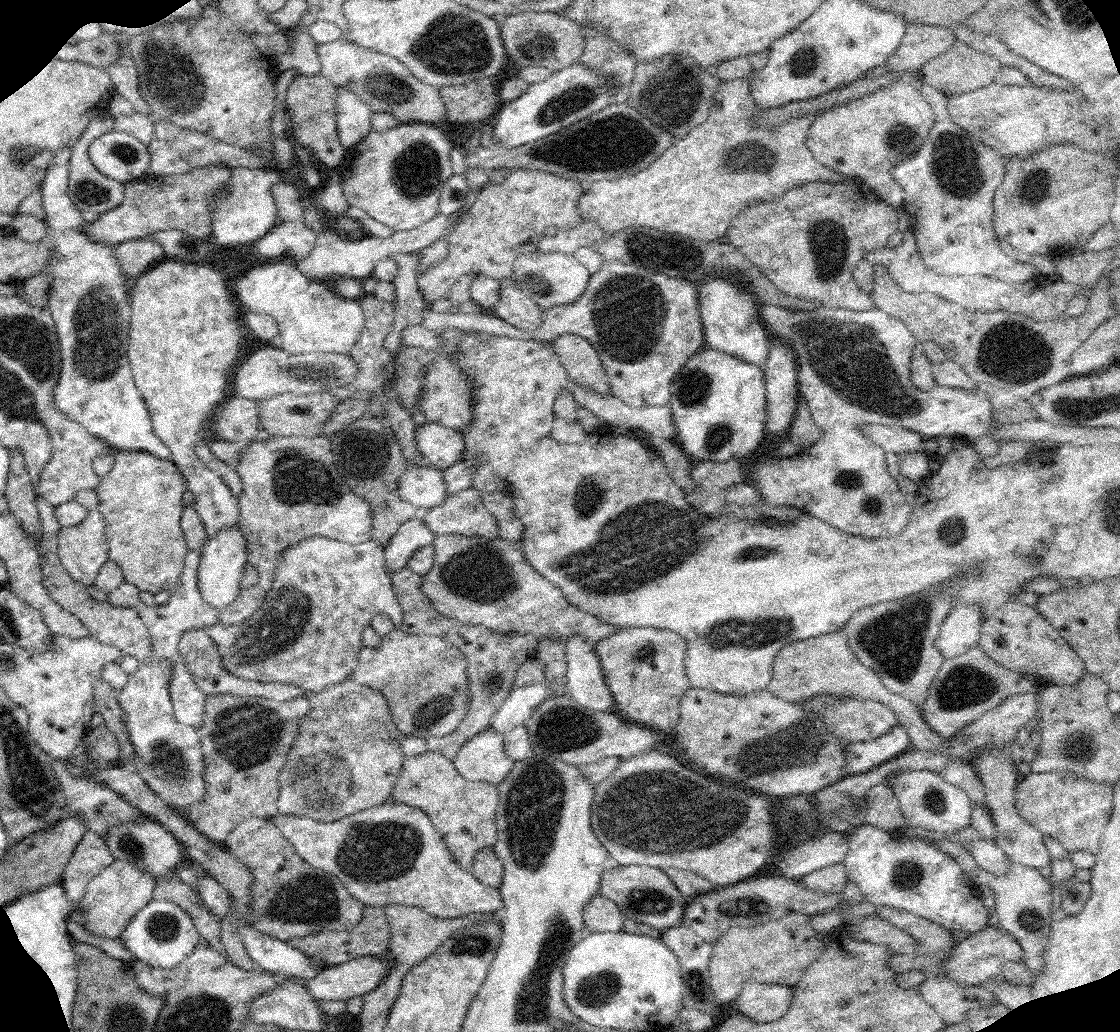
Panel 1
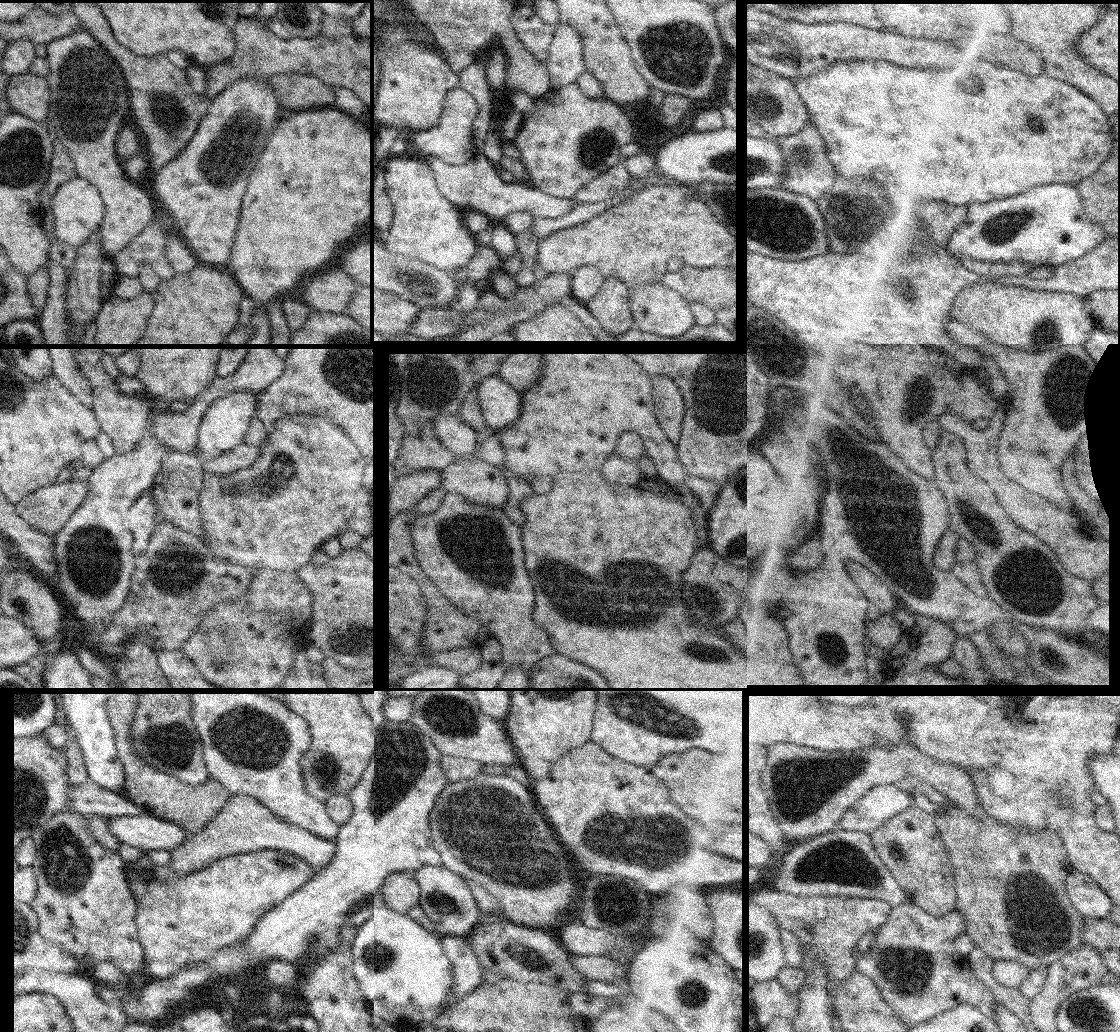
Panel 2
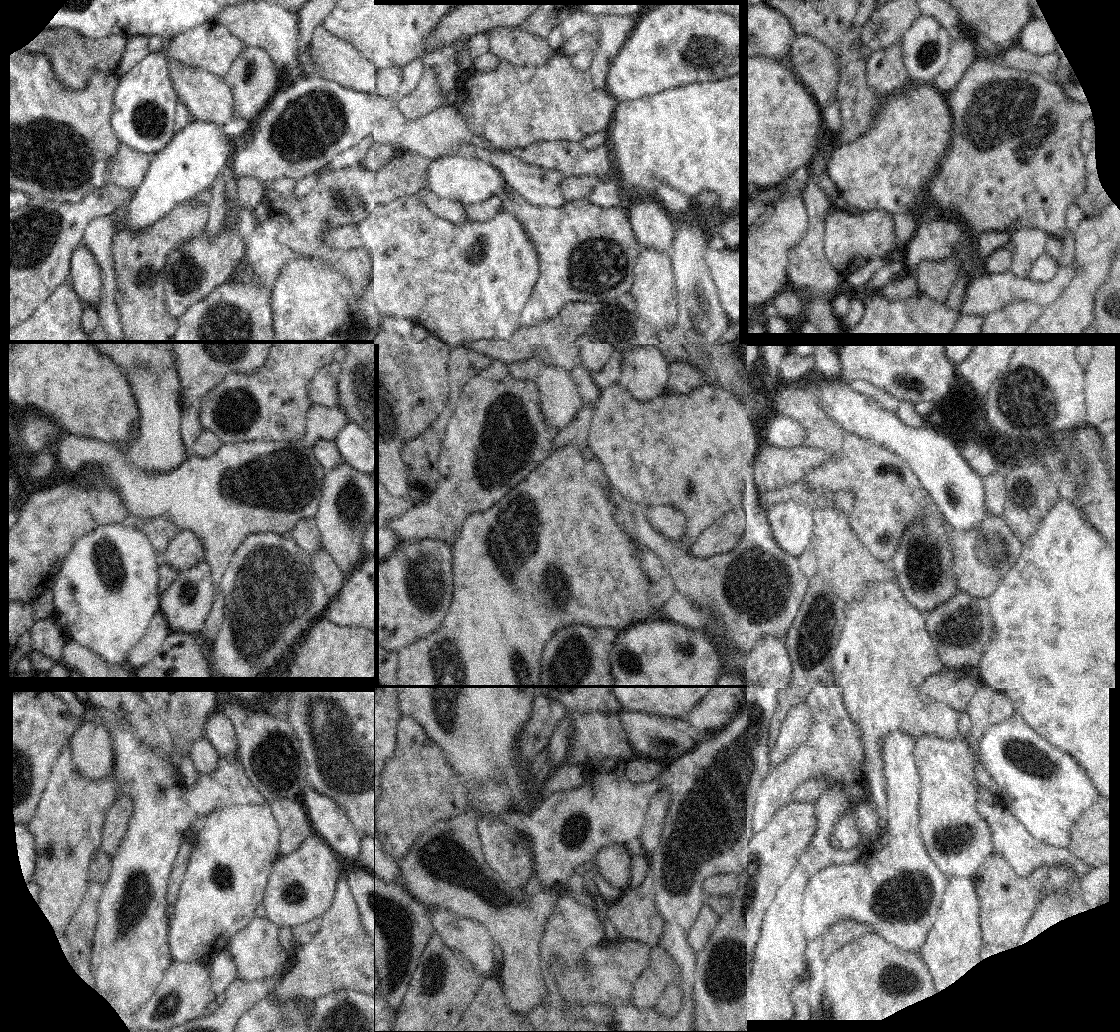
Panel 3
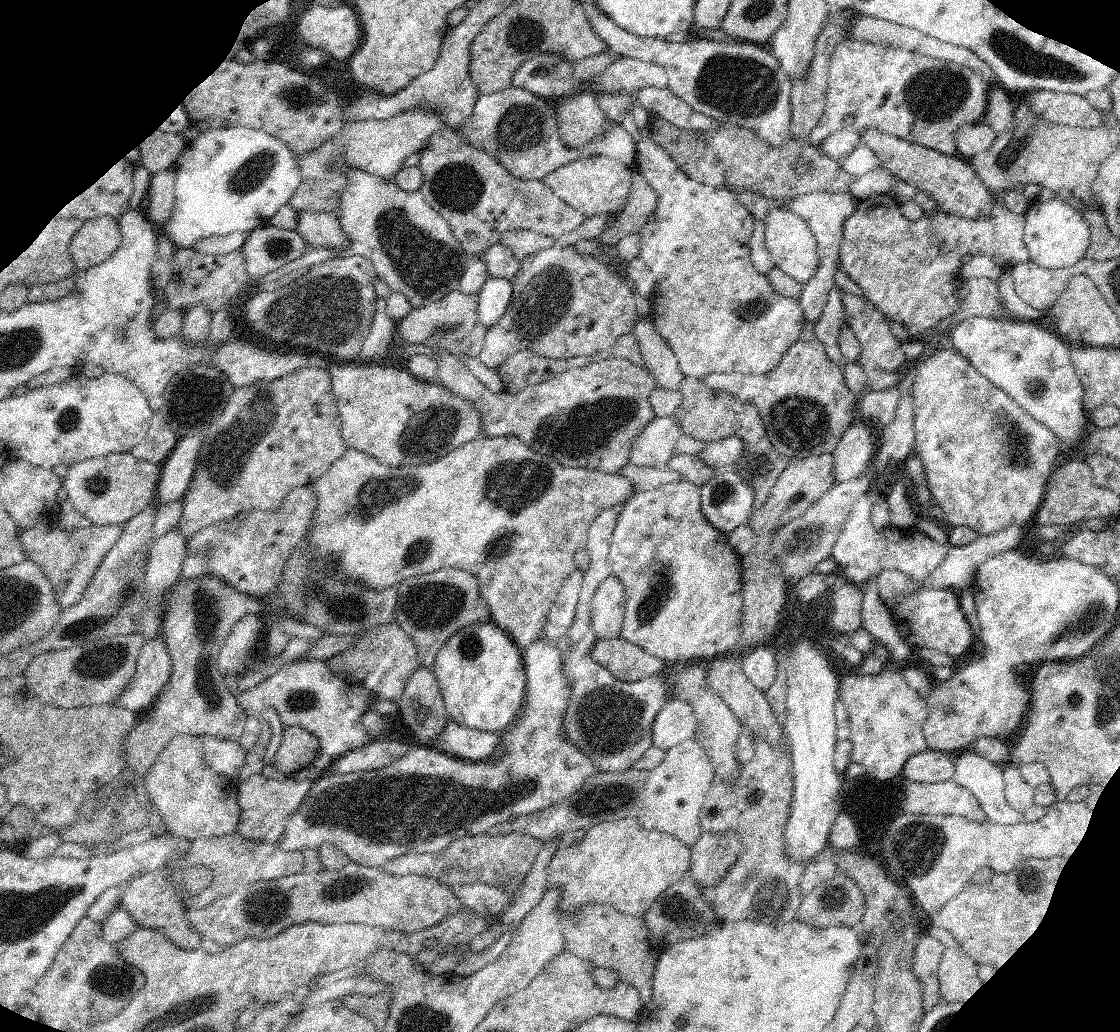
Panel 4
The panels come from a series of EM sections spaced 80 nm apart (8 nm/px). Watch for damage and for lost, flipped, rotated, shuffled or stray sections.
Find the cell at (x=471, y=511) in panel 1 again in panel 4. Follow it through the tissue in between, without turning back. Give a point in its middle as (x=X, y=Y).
(x=653, y=447)

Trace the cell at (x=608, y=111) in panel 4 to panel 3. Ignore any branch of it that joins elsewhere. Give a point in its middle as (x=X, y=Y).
(x=339, y=198)

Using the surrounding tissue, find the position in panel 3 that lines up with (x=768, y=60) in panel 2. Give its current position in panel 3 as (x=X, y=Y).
(x=1064, y=474)

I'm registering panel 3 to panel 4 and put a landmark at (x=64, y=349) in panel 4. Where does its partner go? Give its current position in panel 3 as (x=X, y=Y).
(x=163, y=846)

